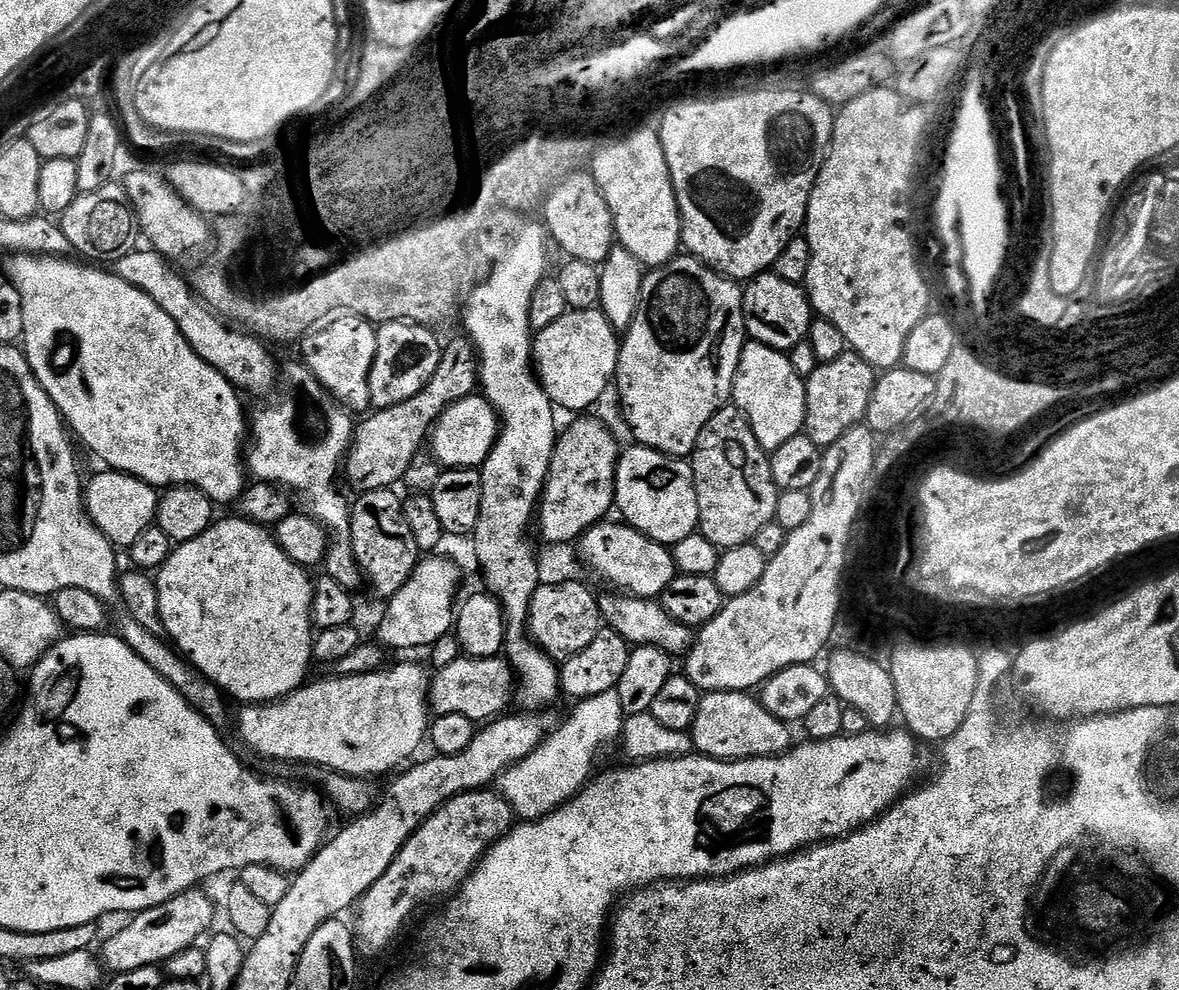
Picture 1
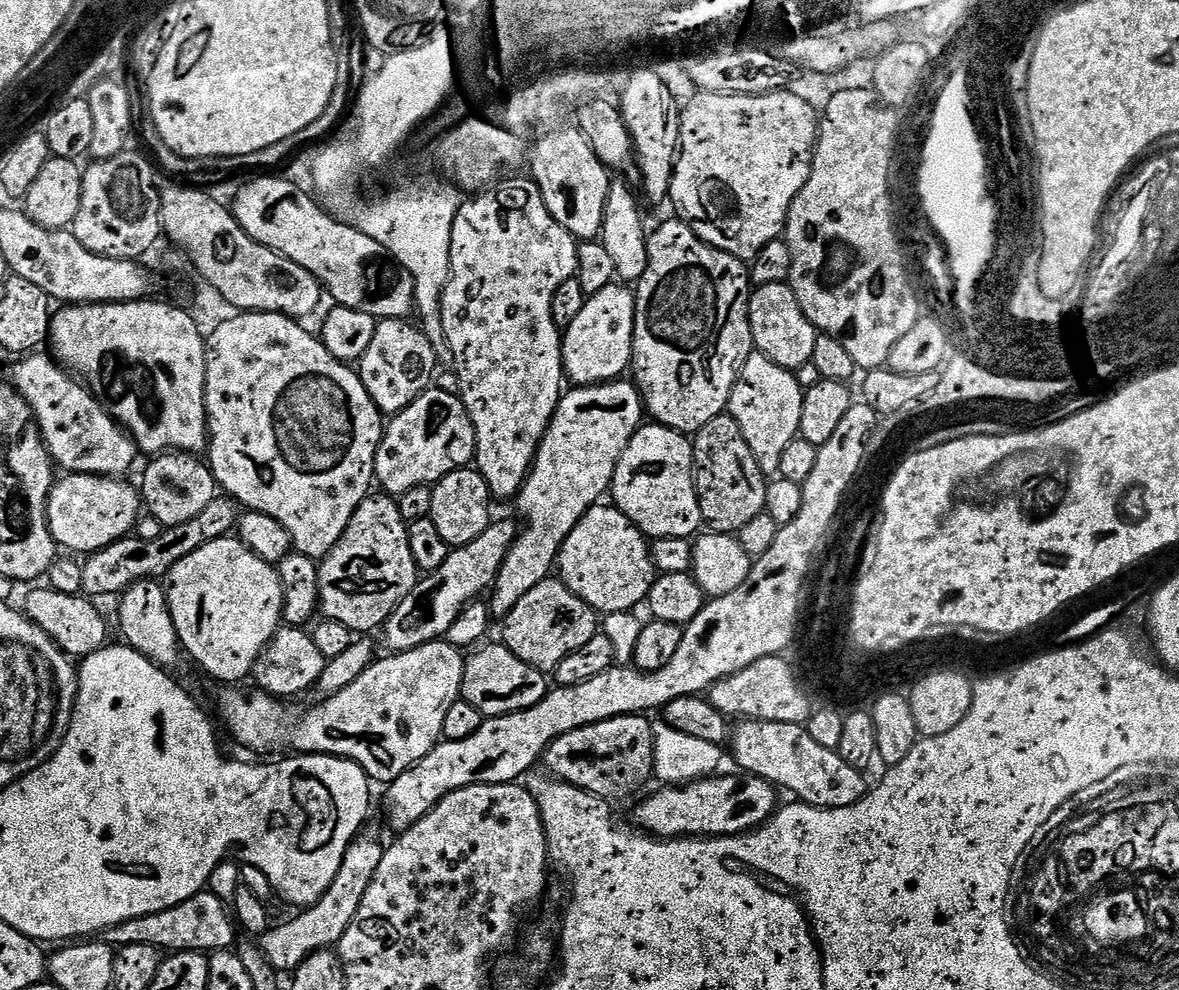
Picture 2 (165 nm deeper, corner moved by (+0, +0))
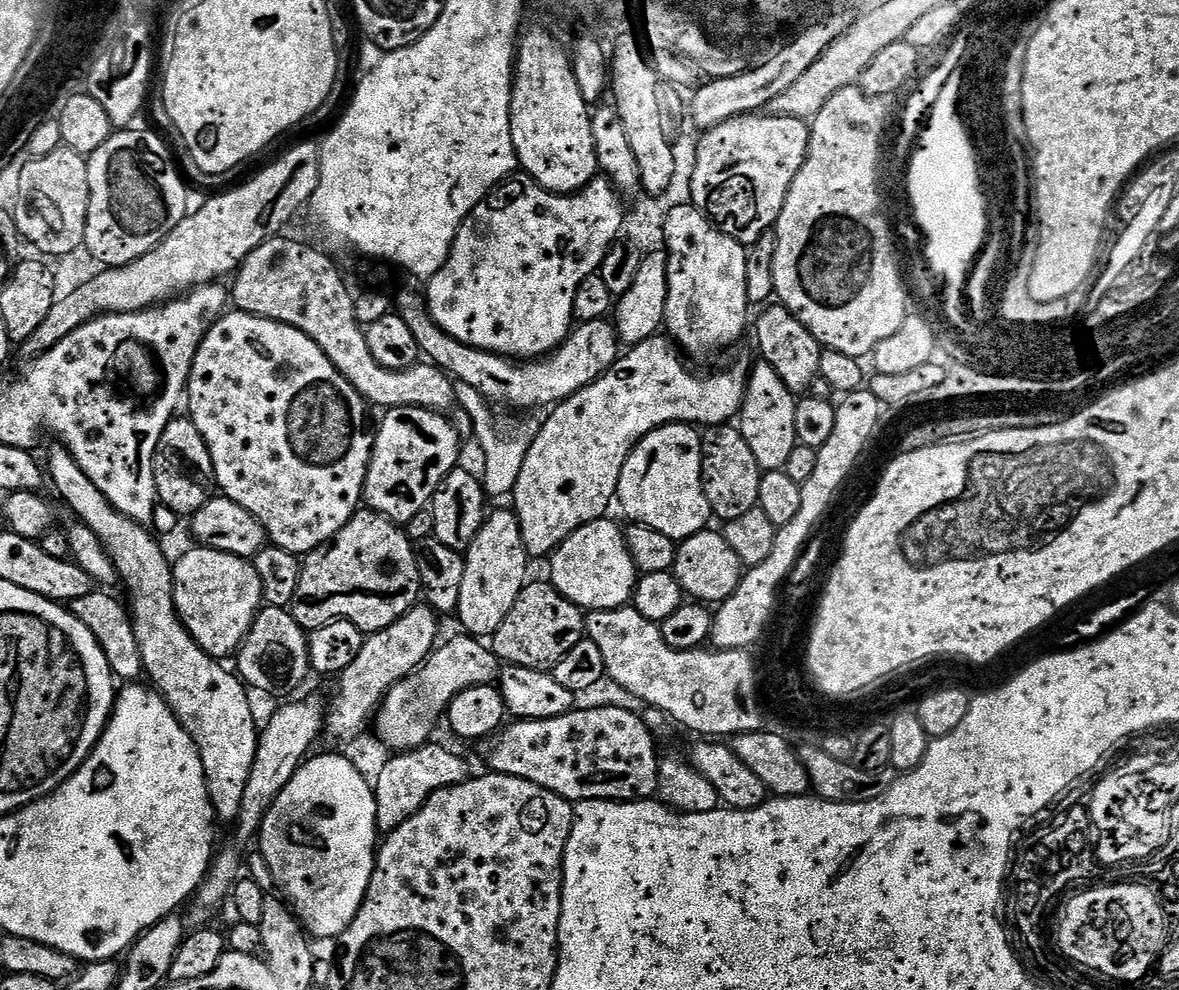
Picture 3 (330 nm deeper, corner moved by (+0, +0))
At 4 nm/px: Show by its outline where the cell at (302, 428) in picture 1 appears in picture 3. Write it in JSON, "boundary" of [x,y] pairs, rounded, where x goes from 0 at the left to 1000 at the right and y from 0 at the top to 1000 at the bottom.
{"boundary":[[[191,314],[190,318],[173,336],[173,343],[165,358],[165,366],[159,379],[158,412],[159,408],[159,419],[165,426],[165,430],[168,430],[168,438],[171,438],[178,455],[186,496],[194,505],[202,507],[205,515],[212,515],[212,519],[215,519],[215,523],[222,527],[222,531],[227,536],[228,546],[233,553],[252,560],[263,559],[282,545],[306,512],[309,488],[316,466],[316,452],[319,445],[316,429],[312,429],[314,412],[304,398],[304,394],[300,394],[299,387],[282,369],[280,362],[277,362],[275,355],[263,340],[256,337],[256,333],[248,331],[245,327],[237,327],[234,323],[213,319],[210,315]]]}

